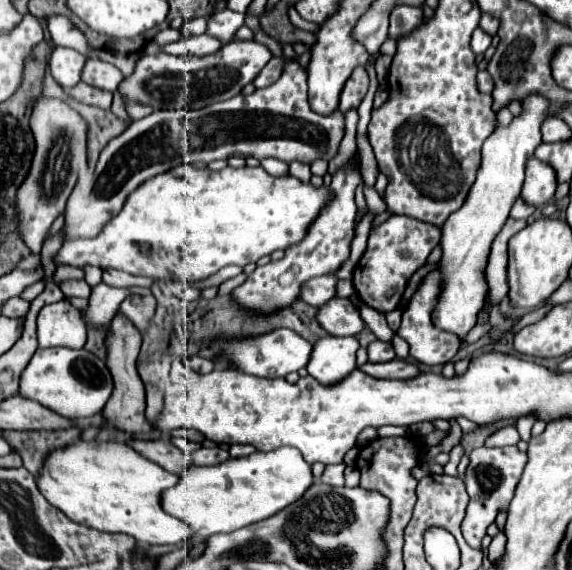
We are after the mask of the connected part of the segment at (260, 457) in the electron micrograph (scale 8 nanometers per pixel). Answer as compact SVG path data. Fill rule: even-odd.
M280 447L268 453L254 451L246 457L230 457L226 463L214 467L190 465L174 487L162 491L162 509L182 519L192 529L190 543L176 545L176 549L190 553L214 533L230 533L272 517L300 499L312 481L310 465L302 459L298 449Z

